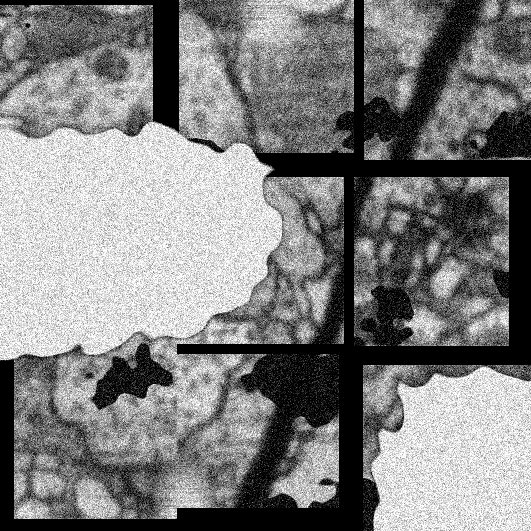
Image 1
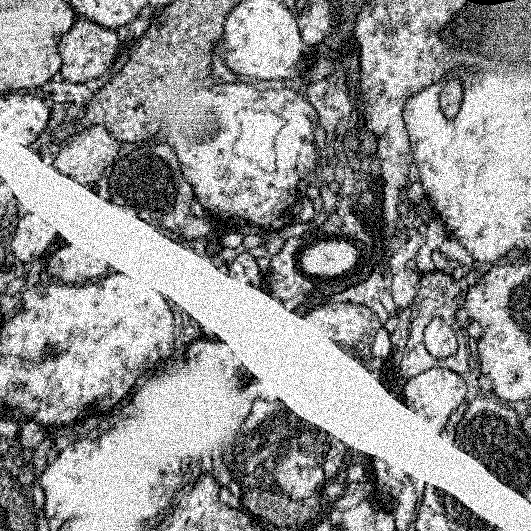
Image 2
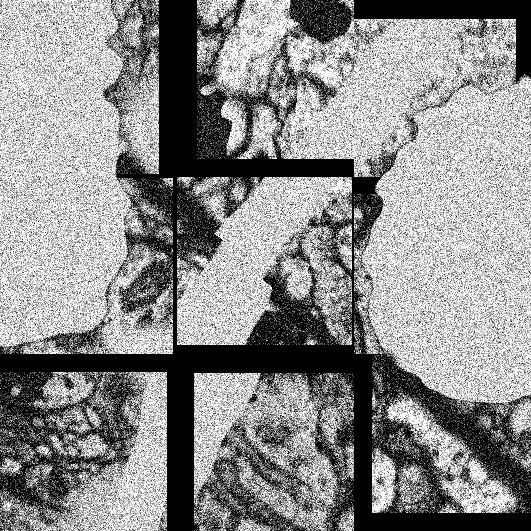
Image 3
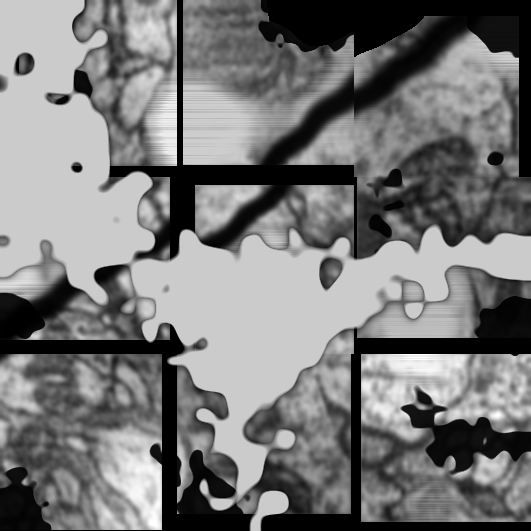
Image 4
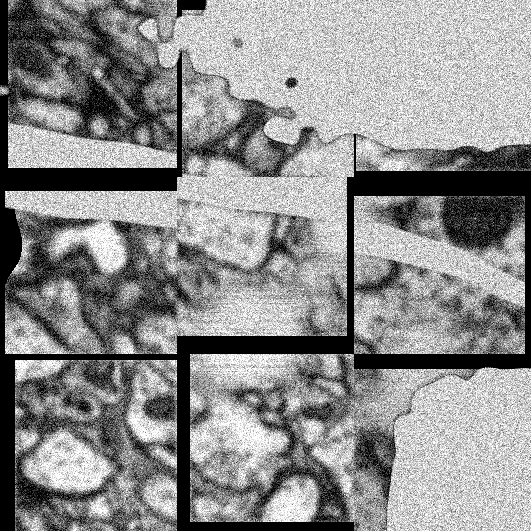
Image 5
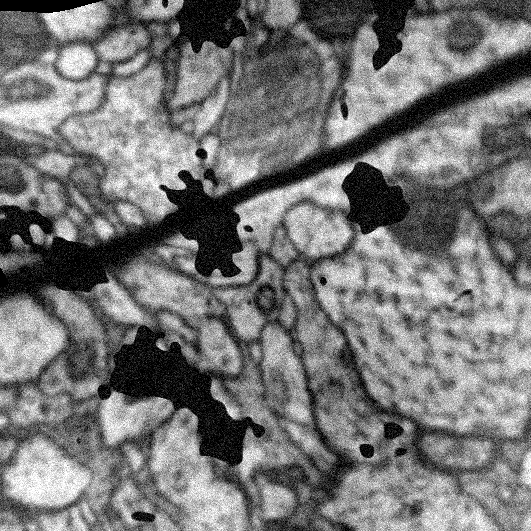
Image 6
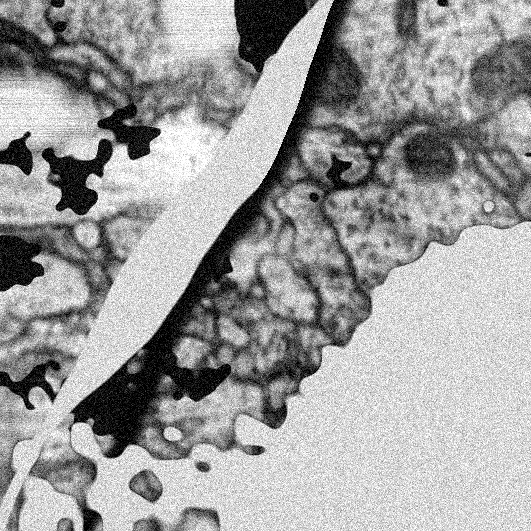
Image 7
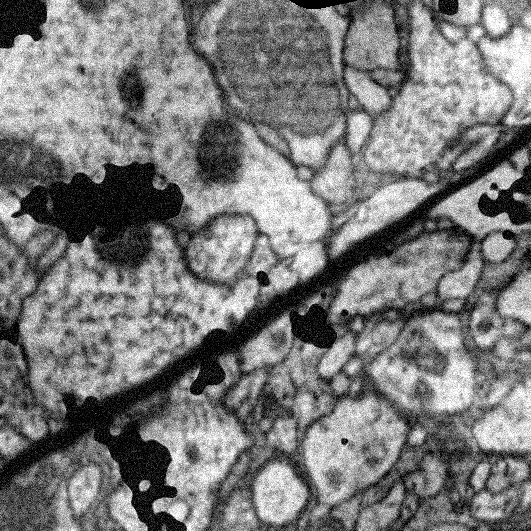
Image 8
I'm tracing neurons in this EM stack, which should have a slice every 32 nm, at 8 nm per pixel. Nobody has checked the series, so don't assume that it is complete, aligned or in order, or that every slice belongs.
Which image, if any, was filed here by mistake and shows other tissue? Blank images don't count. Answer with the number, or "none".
2

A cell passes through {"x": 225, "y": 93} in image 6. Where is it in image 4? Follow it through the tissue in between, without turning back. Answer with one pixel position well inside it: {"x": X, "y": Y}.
{"x": 138, "y": 91}

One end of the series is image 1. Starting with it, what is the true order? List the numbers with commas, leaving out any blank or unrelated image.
1, 5, 6, 3, 8, 7, 4

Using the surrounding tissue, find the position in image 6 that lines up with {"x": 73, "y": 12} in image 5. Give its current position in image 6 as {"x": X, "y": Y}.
{"x": 37, "y": 132}

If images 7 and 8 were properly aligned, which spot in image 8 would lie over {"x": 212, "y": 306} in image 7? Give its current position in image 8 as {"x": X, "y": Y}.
{"x": 350, "y": 326}

